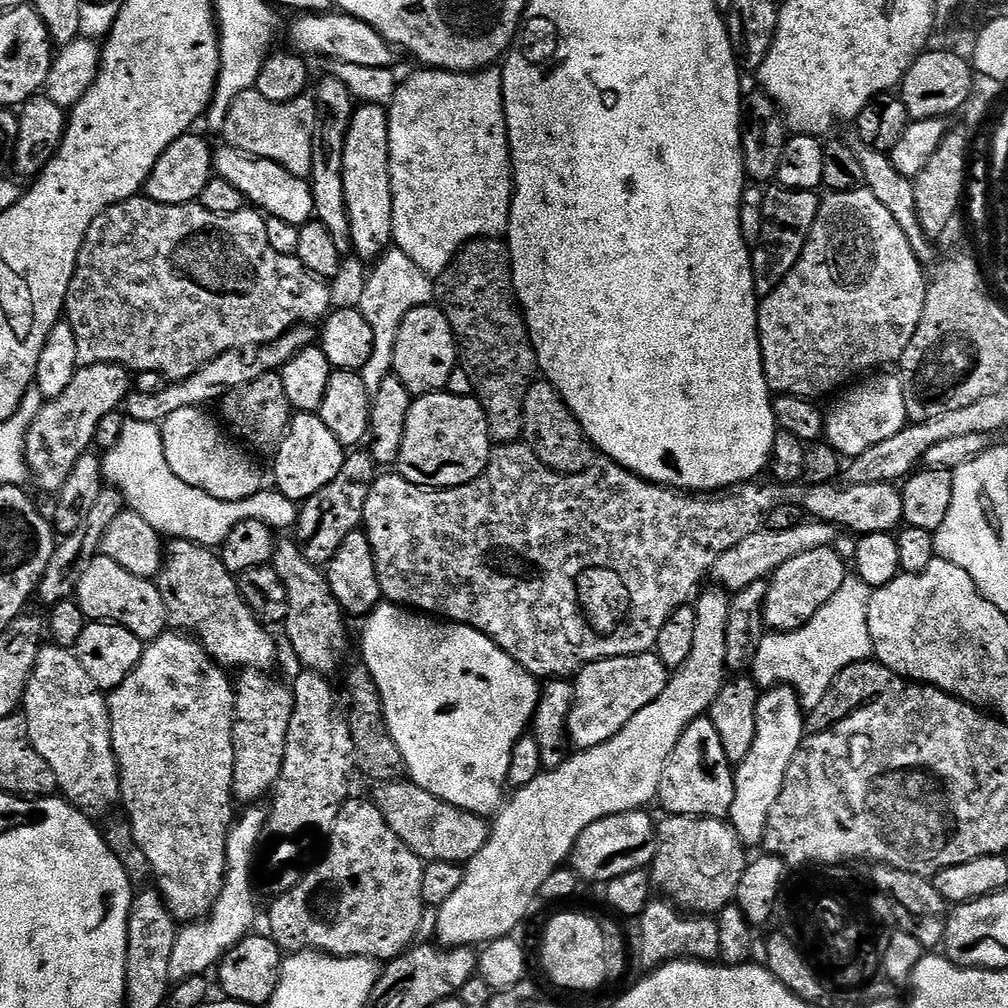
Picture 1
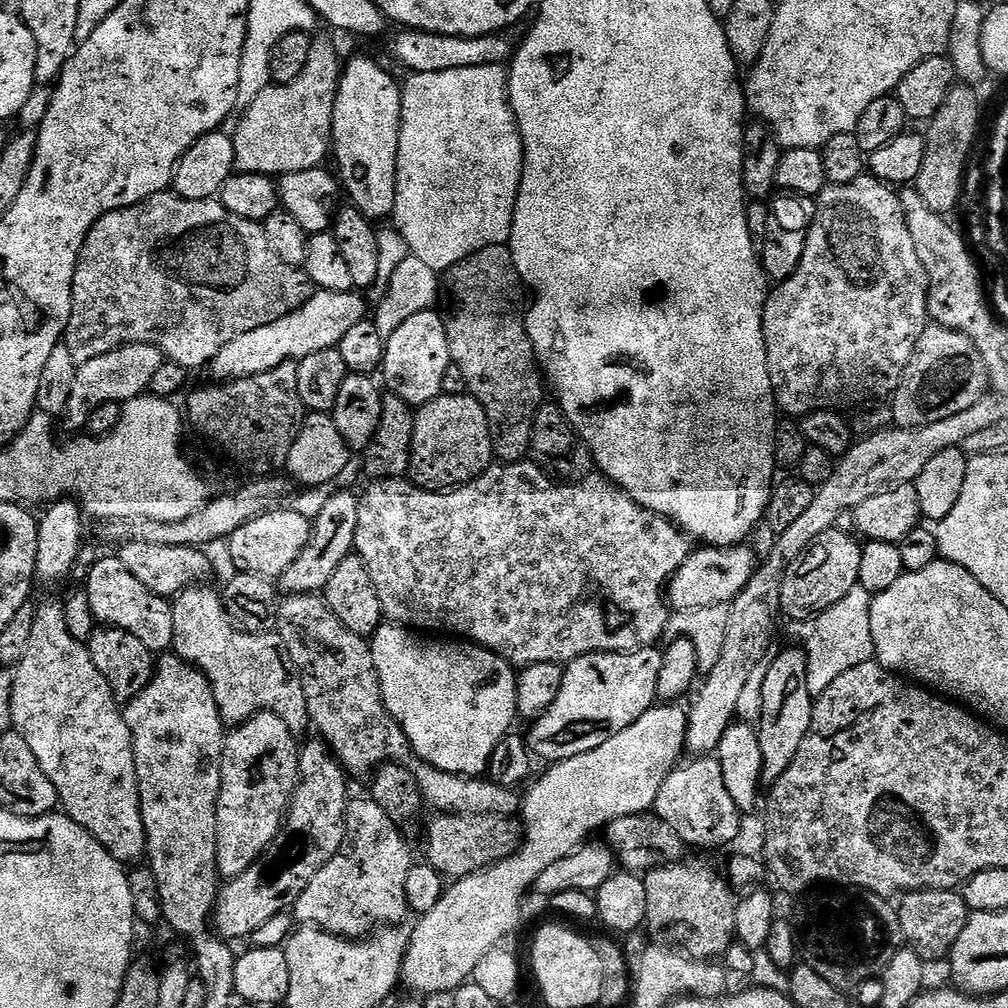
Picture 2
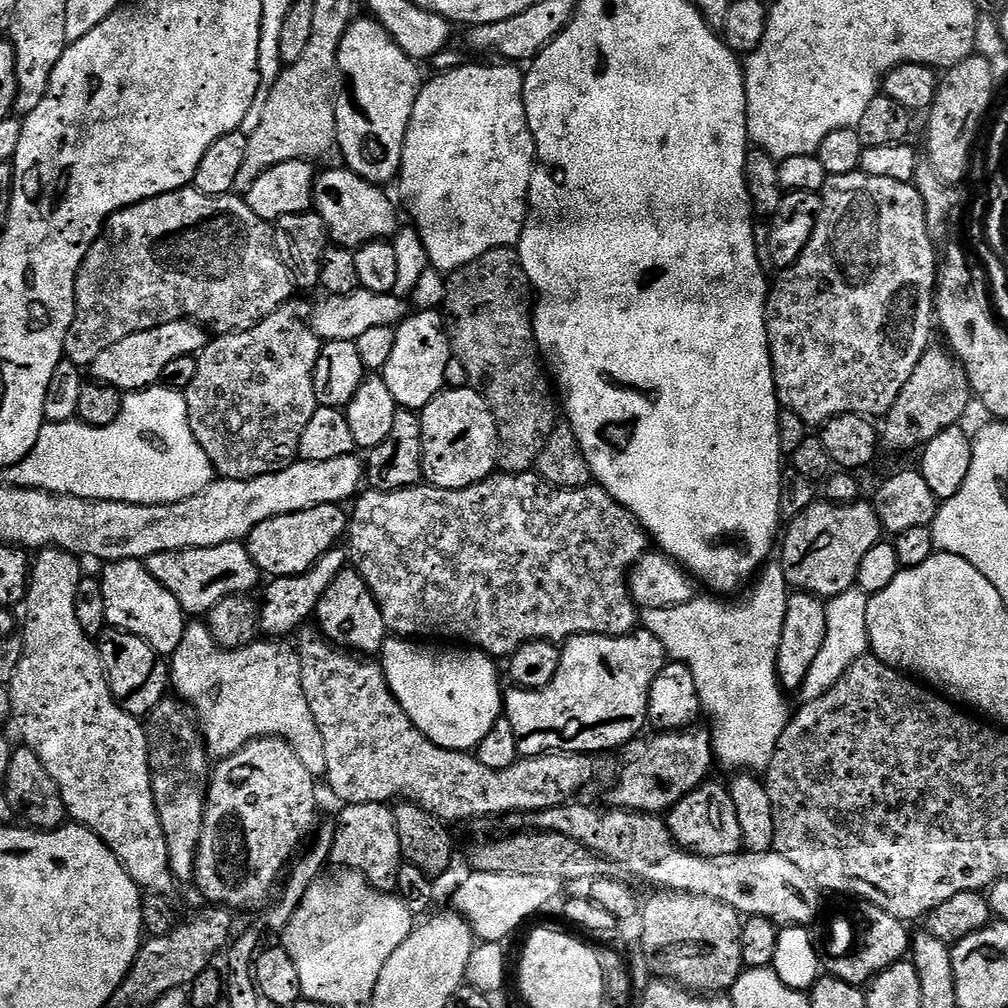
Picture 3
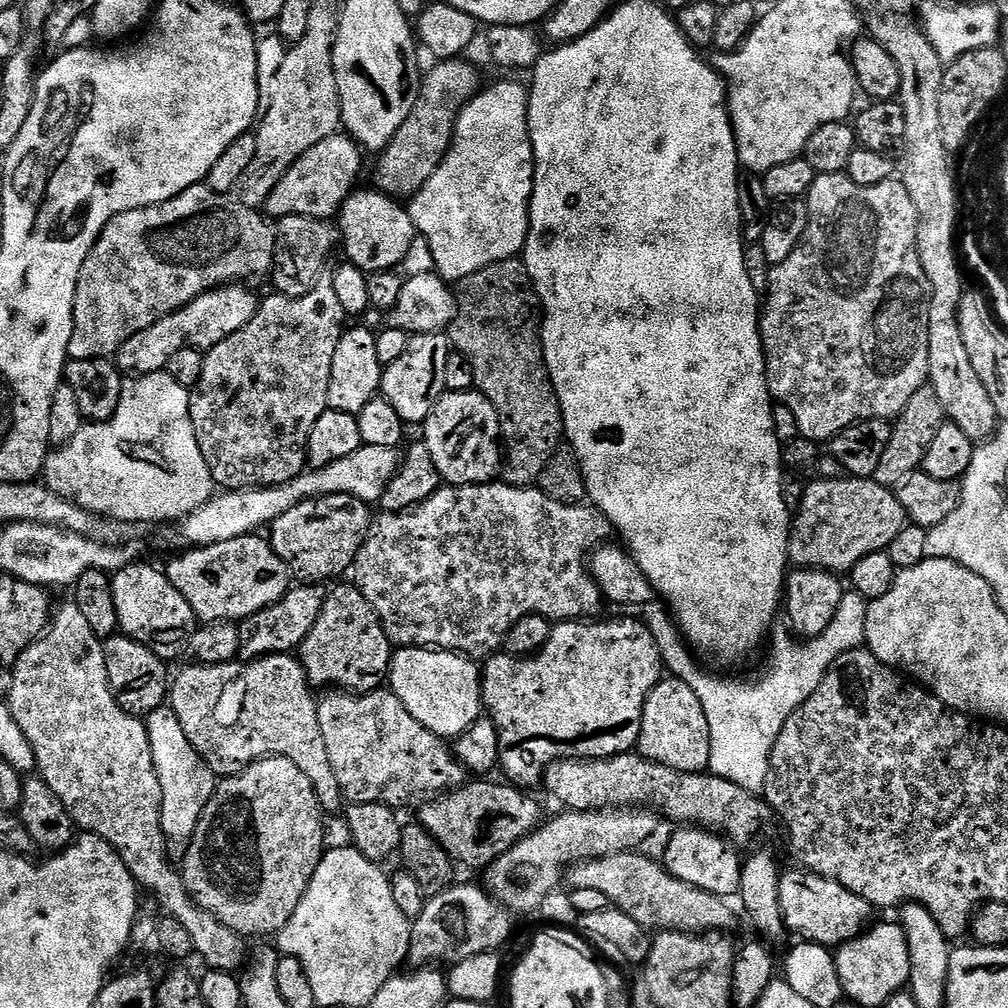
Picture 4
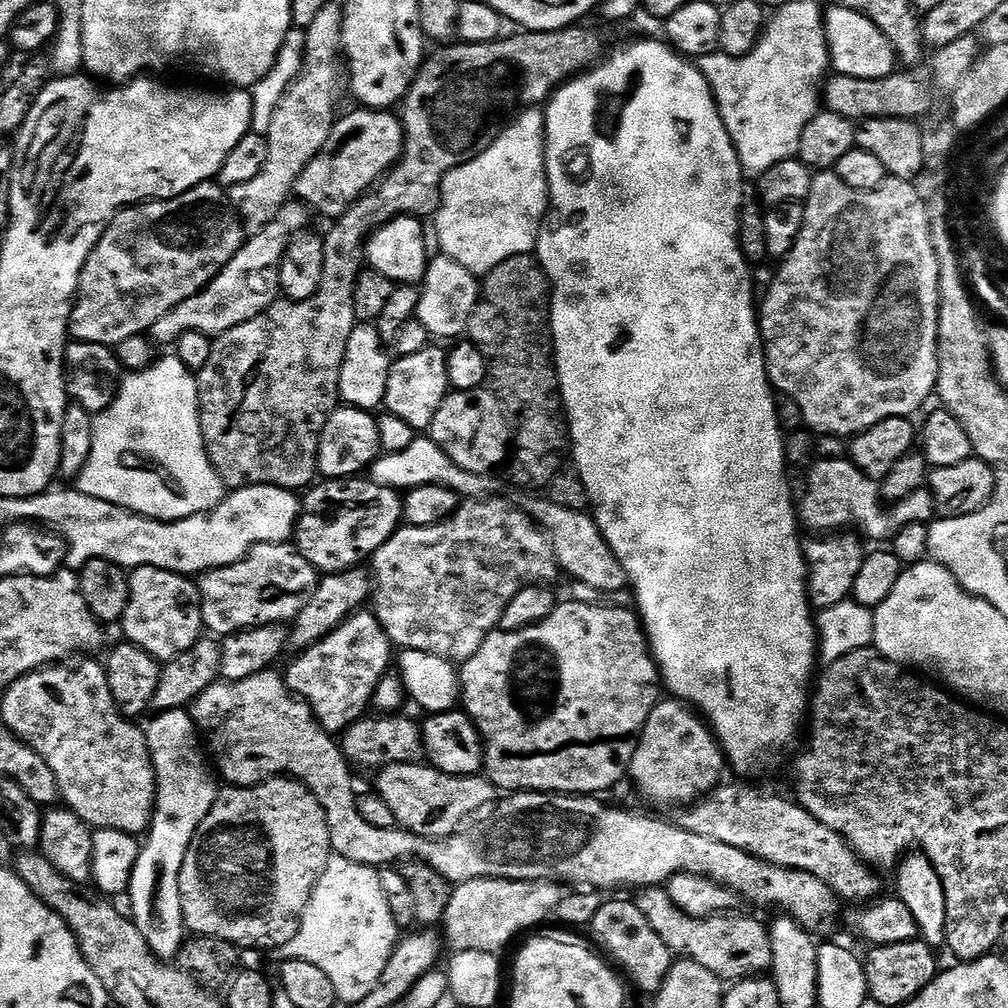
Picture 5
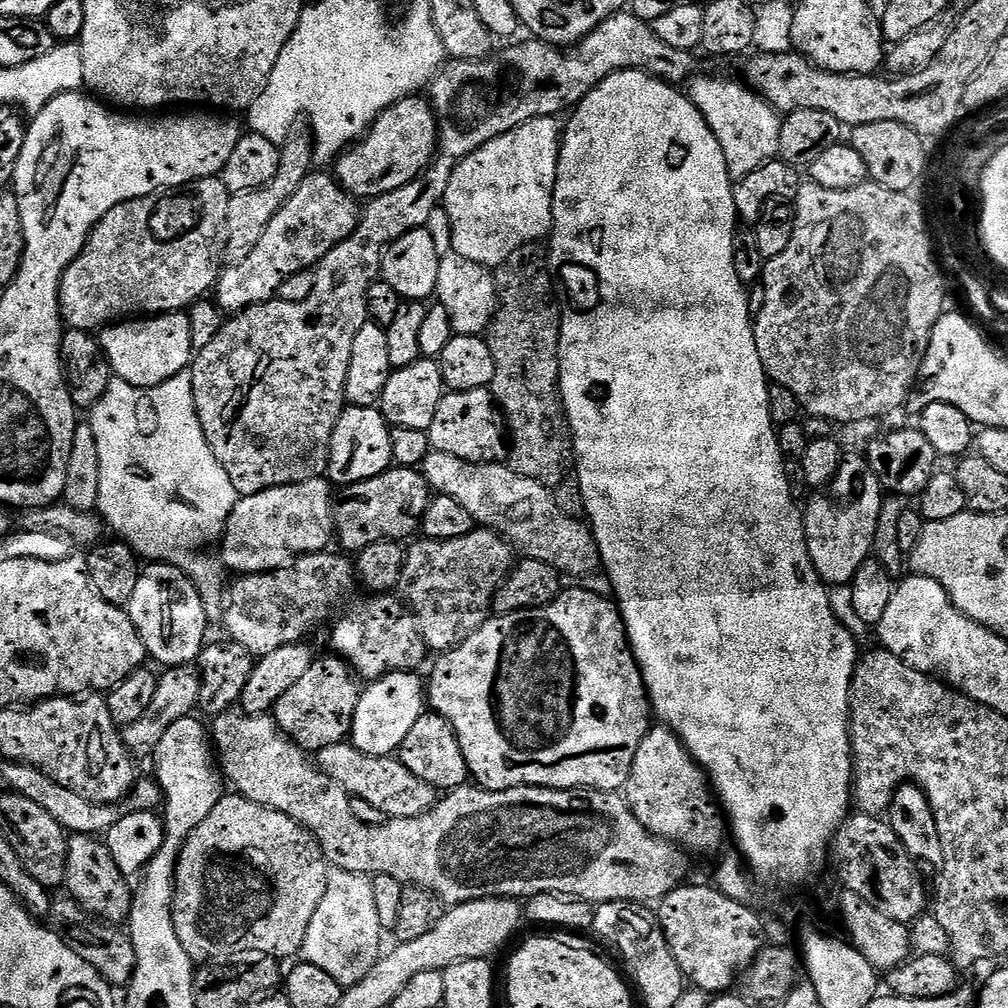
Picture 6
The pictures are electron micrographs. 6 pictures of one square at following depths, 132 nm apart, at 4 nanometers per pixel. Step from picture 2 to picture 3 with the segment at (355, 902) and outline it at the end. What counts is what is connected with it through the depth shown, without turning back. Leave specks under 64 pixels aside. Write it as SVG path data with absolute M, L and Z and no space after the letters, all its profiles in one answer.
M345 804L339 809L336 820L337 836L334 838L331 863L344 870L361 872L379 892L395 893L402 863L395 811L386 804Z

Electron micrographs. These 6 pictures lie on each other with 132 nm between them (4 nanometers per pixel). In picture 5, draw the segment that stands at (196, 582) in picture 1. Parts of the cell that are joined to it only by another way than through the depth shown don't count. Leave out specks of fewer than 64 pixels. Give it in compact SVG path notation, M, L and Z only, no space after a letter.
M269 670L266 672L259 672L254 674L254 678L246 678L245 680L230 680L227 682L217 682L211 684L210 687L203 692L203 694L191 704L190 711L192 713L192 720L195 722L196 727L203 739L206 741L207 751L210 753L211 759L214 761L214 768L221 777L224 776L229 785L233 788L253 788L256 784L262 784L266 780L274 780L277 776L287 776L302 781L309 790L316 795L322 810L328 819L328 829L330 830L330 838L332 839L332 850L335 855L345 856L359 864L369 864L374 869L381 869L385 866L396 866L405 860L420 860L423 864L428 864L434 870L438 870L438 874L442 874L442 878L446 878L449 884L455 886L462 882L470 882L478 878L502 878L503 880L555 880L563 882L568 886L591 886L596 890L605 890L604 888L632 888L631 890L639 890L641 888L654 888L657 886L667 885L671 876L677 876L679 872L689 872L695 876L707 876L708 879L713 880L716 884L721 884L723 888L729 888L731 892L735 892L740 897L741 901L752 904L757 904L760 908L780 908L779 910L783 915L792 916L799 922L807 932L819 934L824 932L827 928L832 928L836 924L836 903L838 897L833 892L830 886L826 886L826 882L822 882L818 878L814 878L814 874L809 872L799 872L798 870L790 870L789 868L779 868L770 862L766 862L762 858L754 858L754 854L746 854L746 850L738 850L735 846L726 846L726 842L714 842L714 838L704 838L702 834L690 834L687 830L680 827L679 823L672 822L667 824L664 820L655 820L652 816L639 816L636 812L627 812L624 808L611 808L608 804L603 804L601 797L596 794L561 794L559 792L525 792L523 790L513 791L511 794L499 801L495 805L496 817L493 818L489 824L484 824L481 828L469 827L467 830L456 832L452 836L443 836L441 840L434 840L427 836L416 836L413 832L406 832L403 828L397 826L394 828L379 828L378 826L370 826L370 822L366 822L366 818L362 818L362 814L358 814L356 809L356 802L358 799L358 791L352 785L352 772L350 761L344 755L343 747L334 741L333 733L327 732L321 726L319 721L316 720L316 715L307 702L295 696L291 689L288 688L288 681L283 675L280 676L276 670Z

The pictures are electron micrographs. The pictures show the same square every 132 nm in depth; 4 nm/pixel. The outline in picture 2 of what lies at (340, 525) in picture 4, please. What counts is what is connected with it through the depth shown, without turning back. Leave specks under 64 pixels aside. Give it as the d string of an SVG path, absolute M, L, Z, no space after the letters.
M290 506L278 508L250 518L250 522L238 526L238 530L234 530L234 534L227 537L228 556L232 559L233 569L236 572L249 572L278 578L283 572L290 570L298 554L302 554L302 546L310 542L312 521L295 512Z

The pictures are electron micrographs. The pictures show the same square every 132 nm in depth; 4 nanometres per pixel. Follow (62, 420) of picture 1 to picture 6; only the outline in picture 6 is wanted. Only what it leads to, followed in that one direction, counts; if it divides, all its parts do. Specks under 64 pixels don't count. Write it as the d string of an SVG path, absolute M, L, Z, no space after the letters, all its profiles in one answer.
M324 170L309 172L302 186L294 190L286 206L274 214L274 222L266 226L266 234L262 234L258 246L254 246L254 254L237 264L228 264L221 271L214 289L216 305L225 314L235 314L273 299L286 278L315 269L320 260L326 258L334 246L338 246L338 242L350 238L360 223L361 211L357 197L349 194L336 181L335 175L328 173L327 176Z

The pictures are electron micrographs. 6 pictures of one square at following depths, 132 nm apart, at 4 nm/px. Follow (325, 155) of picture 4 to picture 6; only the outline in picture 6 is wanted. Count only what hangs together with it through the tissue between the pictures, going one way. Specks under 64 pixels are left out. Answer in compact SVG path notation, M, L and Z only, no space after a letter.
M420 94L407 96L386 109L351 148L336 157L336 181L357 198L371 198L398 190L398 186L414 182L414 178L425 172L438 155L439 143L440 125L431 103Z

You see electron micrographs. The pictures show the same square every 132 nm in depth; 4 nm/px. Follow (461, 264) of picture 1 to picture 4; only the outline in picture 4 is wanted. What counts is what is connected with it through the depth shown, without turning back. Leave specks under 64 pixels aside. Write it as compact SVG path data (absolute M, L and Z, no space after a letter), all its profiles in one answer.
M523 259L494 262L458 284L456 317L450 325L450 344L467 358L474 370L475 387L487 396L500 413L502 436L506 441L506 459L502 464L502 480L519 488L535 485L546 470L550 458L565 443L564 415L556 387L546 366L544 343L540 340L542 305Z

